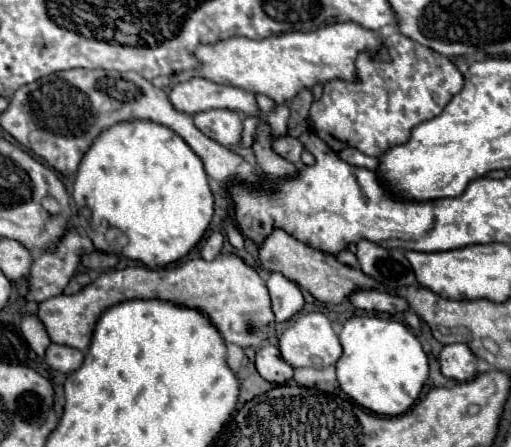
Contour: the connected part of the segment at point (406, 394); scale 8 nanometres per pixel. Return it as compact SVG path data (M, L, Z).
M353 316L345 322L339 342L343 356L335 364L337 382L347 396L381 416L405 414L415 404L429 376L429 362L419 338L405 324L377 316Z

